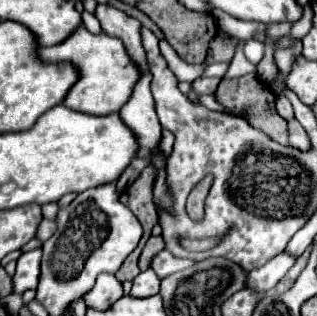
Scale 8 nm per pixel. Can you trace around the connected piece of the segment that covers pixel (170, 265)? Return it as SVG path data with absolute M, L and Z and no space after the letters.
M162 250L154 260L152 260L152 270L160 276L160 278L166 278L168 274L172 272L178 272L182 268L188 268L192 266L194 262L192 260L182 260L182 258L176 258L174 254L170 254L168 250Z

